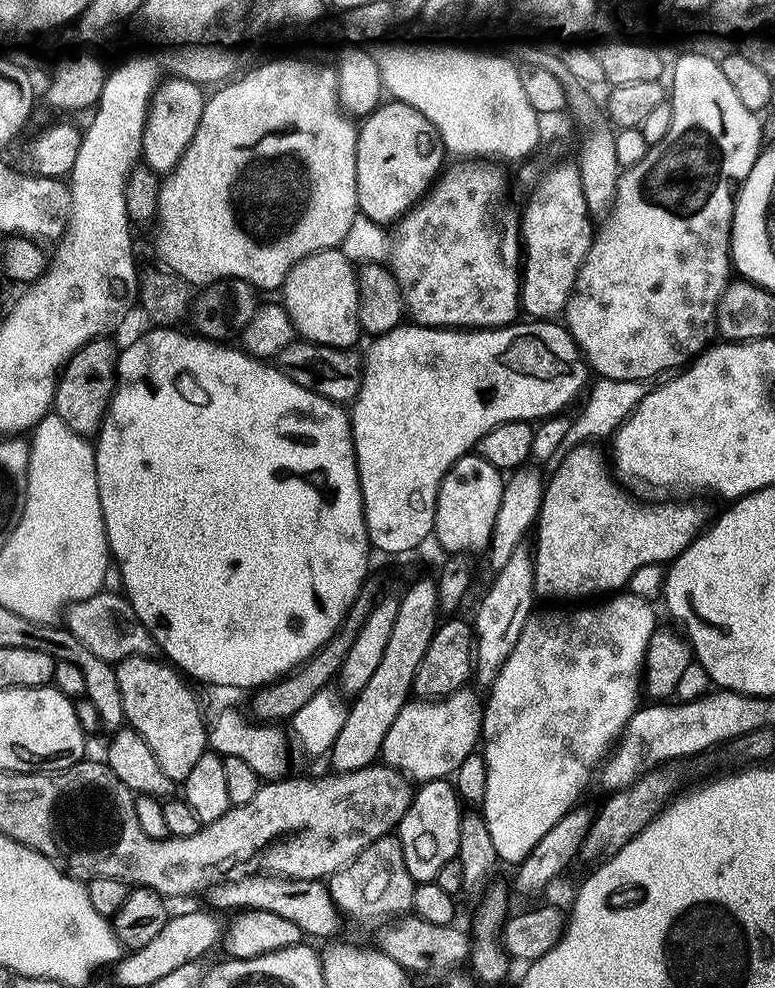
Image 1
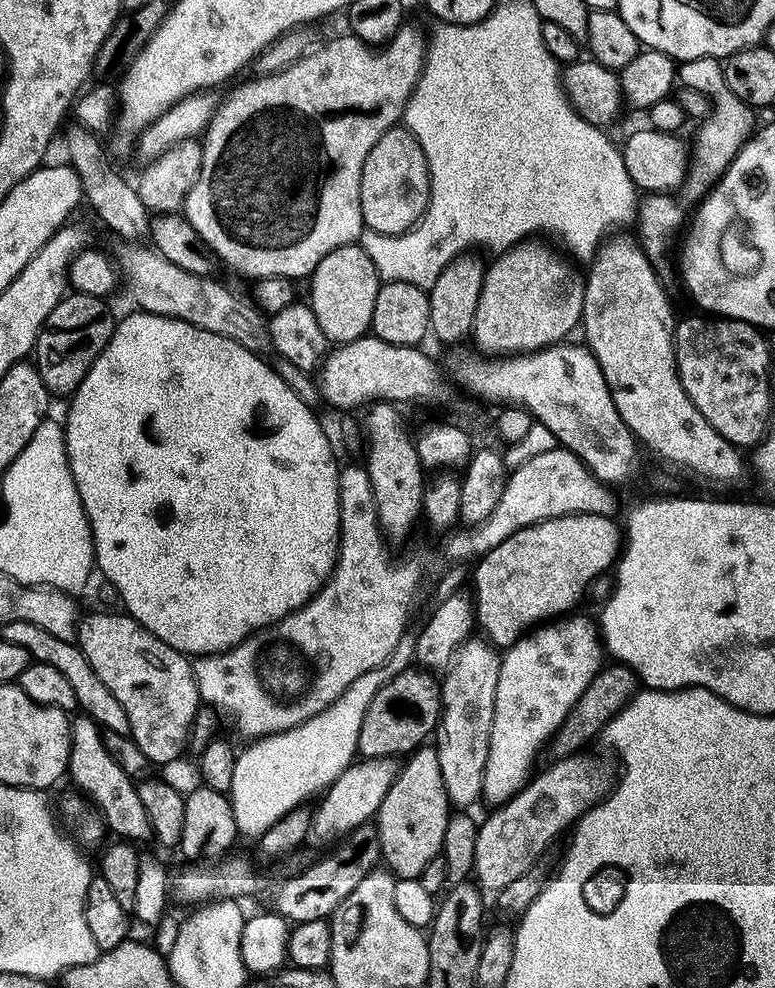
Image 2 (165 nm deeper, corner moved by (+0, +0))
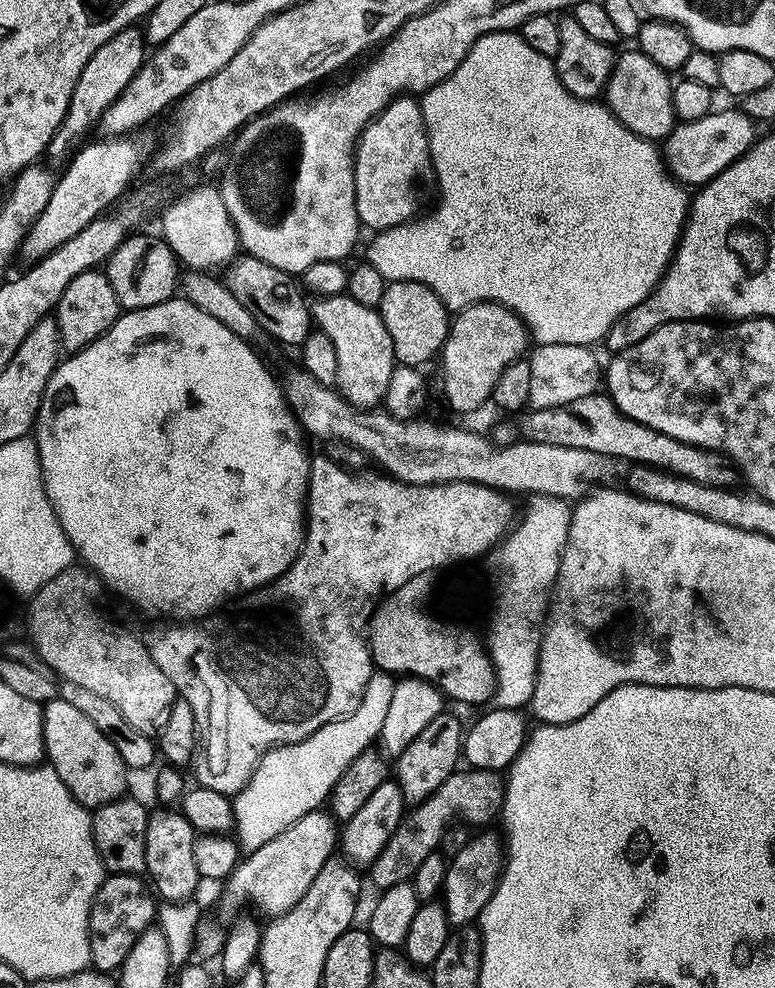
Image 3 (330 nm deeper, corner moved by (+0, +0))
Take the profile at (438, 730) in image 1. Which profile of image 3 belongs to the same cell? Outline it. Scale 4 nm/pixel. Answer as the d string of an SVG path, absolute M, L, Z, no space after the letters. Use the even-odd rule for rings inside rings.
M319 808L307 812L282 834L276 835L270 842L266 842L266 845L260 846L258 850L243 857L225 881L226 890L222 898L225 906L236 910L248 902L255 901L257 906L268 914L267 916L277 916L292 909L306 894L310 884L322 870L322 866L330 857L333 857L338 844L338 830L334 826L336 826L335 819L327 811Z

